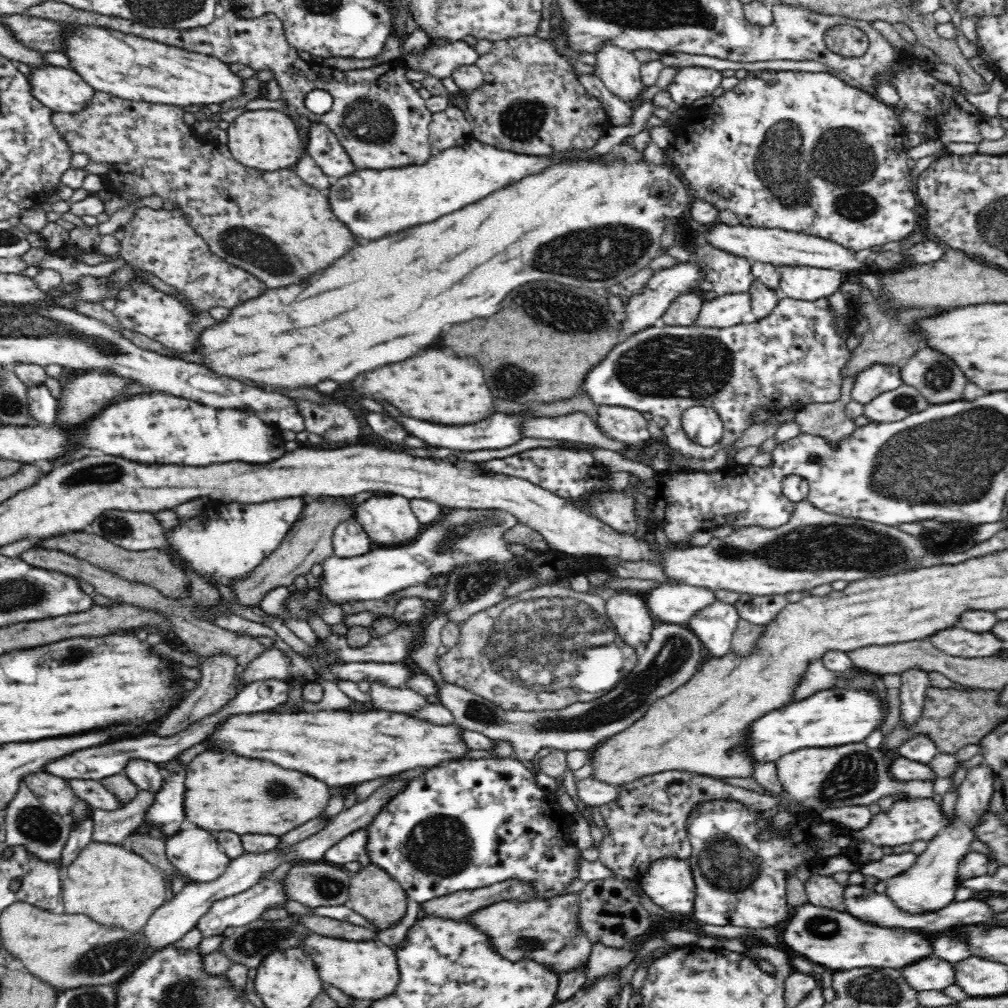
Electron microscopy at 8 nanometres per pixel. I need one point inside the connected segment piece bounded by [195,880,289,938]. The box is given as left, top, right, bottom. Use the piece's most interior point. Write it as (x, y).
(243, 908)

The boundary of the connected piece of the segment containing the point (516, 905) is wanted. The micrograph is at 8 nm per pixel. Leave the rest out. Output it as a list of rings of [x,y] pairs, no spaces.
[[[564,894],[550,900],[537,896],[528,902],[504,901],[490,904],[466,916],[465,920],[472,922],[478,931],[486,934],[492,949],[510,962],[524,959],[534,961],[558,976],[577,970],[586,975],[591,946],[590,939],[580,929],[578,912],[579,897],[576,894]]]

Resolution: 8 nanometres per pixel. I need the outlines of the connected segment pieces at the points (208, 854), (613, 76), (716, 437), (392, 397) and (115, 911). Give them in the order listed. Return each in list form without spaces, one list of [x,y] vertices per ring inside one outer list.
[[[197,827],[164,840],[168,860],[195,883],[218,880],[230,862],[230,857],[210,834]]]
[[[604,44],[596,52],[596,67],[601,81],[621,100],[637,101],[646,88],[640,81],[641,62],[632,51],[613,44]]]
[[[692,406],[683,413],[680,425],[692,443],[704,447],[718,444],[724,438],[724,423],[714,408]]]
[[[426,350],[422,356],[382,366],[376,372],[356,377],[351,383],[353,391],[360,398],[369,398],[380,404],[388,402],[402,414],[426,422],[474,424],[494,412],[494,396],[484,384],[484,374],[478,360],[446,356],[440,350]]]
[[[92,841],[66,866],[61,902],[66,914],[84,914],[94,922],[130,933],[142,931],[152,913],[167,902],[169,878],[135,852],[117,844]]]

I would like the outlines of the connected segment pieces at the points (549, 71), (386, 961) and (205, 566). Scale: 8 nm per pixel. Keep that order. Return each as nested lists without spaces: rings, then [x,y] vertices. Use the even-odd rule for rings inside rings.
[[[532,35],[496,41],[493,42],[492,48],[488,51],[488,54],[480,55],[475,64],[481,69],[484,82],[482,83],[482,86],[474,88],[474,90],[468,95],[466,111],[468,111],[470,116],[474,118],[473,136],[477,141],[496,147],[498,150],[507,150],[516,154],[543,157],[552,152],[568,150],[568,148],[574,148],[574,150],[580,150],[580,148],[592,148],[592,146],[600,140],[600,137],[605,134],[606,130],[608,130],[609,118],[607,117],[607,110],[598,98],[592,96],[583,88],[578,77],[573,72],[571,61],[566,56],[560,55],[560,53],[556,51],[551,40],[542,39],[537,35]]]
[[[309,931],[306,936],[300,938],[297,948],[312,959],[312,965],[318,968],[322,982],[330,982],[332,986],[340,988],[349,997],[376,1001],[390,996],[398,986],[400,974],[398,974],[396,956],[378,938],[354,942],[342,938],[340,940],[338,938],[324,938],[322,934]]]
[[[300,496],[247,505],[231,502],[218,505],[219,519],[214,516],[212,520],[199,515],[180,521],[172,509],[154,515],[164,527],[170,544],[178,551],[178,554],[171,555],[177,564],[186,560],[192,570],[207,580],[218,580],[226,585],[252,572],[264,558],[279,548],[288,531],[301,517],[306,502],[308,499]]]

